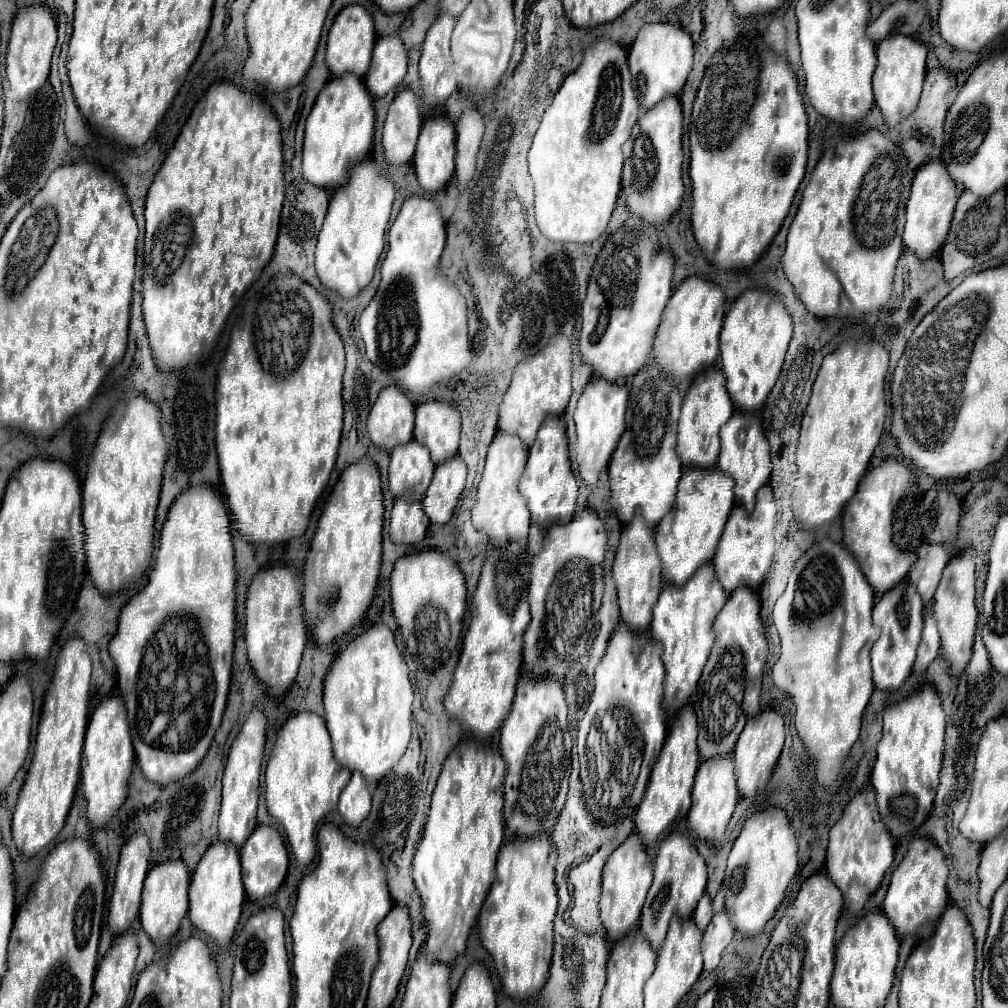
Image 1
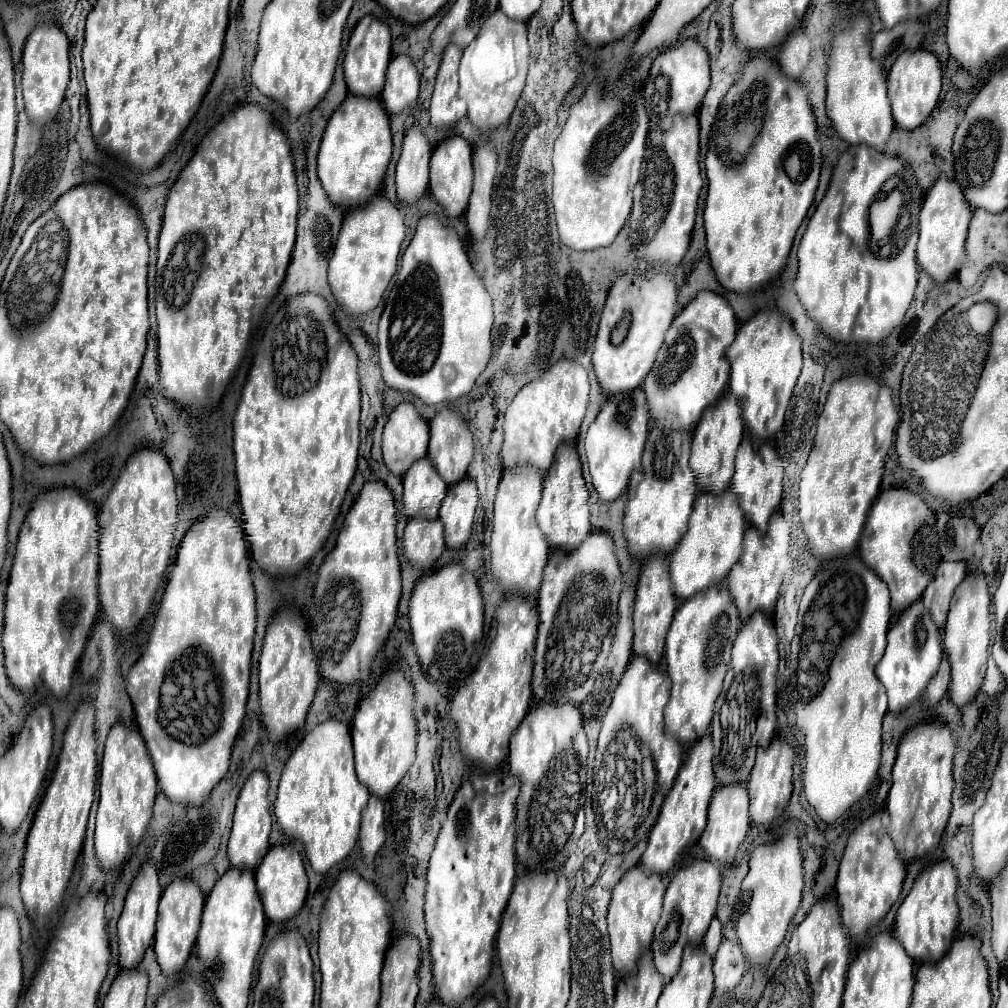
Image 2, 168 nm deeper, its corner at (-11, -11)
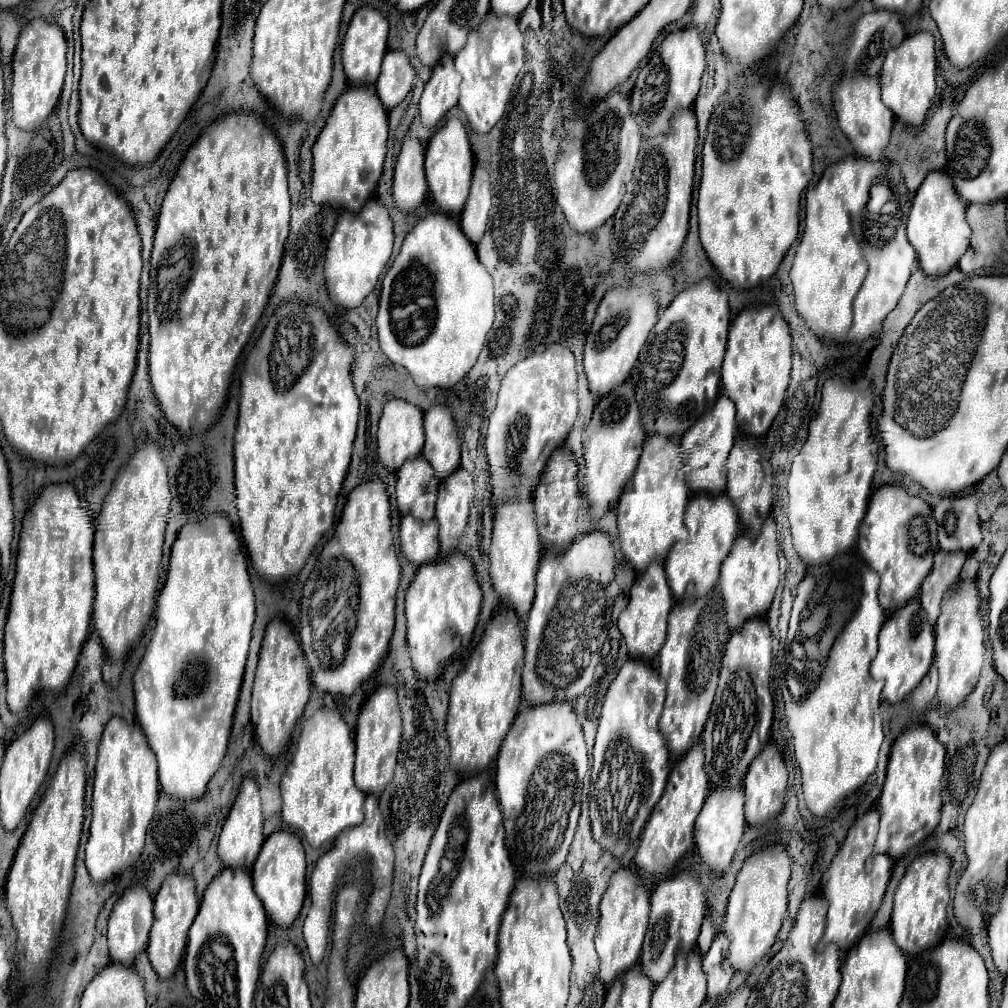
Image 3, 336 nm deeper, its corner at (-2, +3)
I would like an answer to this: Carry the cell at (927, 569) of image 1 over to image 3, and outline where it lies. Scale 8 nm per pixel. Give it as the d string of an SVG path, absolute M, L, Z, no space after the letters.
M937 552L935 554L933 568L929 576L923 580L921 594L919 594L921 608L927 612L931 624L935 624L939 616L943 594L959 580L959 572L965 558L967 558L965 552Z

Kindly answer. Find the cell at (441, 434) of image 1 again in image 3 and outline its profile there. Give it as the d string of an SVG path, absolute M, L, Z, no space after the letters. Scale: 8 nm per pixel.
M435 404L425 412L425 446L423 456L435 468L439 480L447 478L459 468L461 440L459 430L453 420L451 408L445 404Z

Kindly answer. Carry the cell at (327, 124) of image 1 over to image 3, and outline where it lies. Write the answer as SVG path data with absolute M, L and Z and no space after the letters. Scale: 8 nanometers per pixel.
M349 86L333 104L329 118L317 142L313 146L313 184L311 184L311 198L315 204L331 204L349 212L359 212L365 200L373 196L379 176L383 172L385 160L385 142L387 142L387 110L383 108L381 100L375 94L373 86Z

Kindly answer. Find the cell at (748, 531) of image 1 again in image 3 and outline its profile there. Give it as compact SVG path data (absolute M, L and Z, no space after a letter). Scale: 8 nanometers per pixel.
M767 516L763 520L761 532L753 538L749 532L743 532L737 536L727 560L721 564L721 576L719 576L719 588L721 596L725 602L725 612L727 612L727 624L729 628L739 628L743 622L755 618L755 616L765 616L775 590L779 582L779 546L777 546L777 526L773 516Z

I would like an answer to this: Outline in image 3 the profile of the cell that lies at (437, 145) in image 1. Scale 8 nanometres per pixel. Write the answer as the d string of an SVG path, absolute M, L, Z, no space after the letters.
M449 118L439 128L439 132L429 140L425 152L425 176L429 184L429 194L445 214L459 216L459 212L463 210L471 186L471 172L473 172L473 152L467 132L457 118Z

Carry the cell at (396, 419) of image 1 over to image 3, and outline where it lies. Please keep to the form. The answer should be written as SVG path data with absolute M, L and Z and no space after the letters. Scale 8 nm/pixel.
M389 400L377 430L381 464L389 470L399 470L403 460L421 454L423 442L423 412L405 400Z

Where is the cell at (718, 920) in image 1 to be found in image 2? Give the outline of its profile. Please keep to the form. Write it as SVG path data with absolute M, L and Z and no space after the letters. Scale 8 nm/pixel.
M724 940L718 948L718 954L714 958L714 994L722 996L730 990L734 990L744 974L744 958L738 956L738 946Z

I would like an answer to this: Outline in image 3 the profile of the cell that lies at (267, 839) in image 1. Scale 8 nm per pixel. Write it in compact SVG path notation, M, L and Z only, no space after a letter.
M273 832L265 840L253 864L251 874L253 874L255 894L261 898L269 918L283 928L291 926L303 906L305 892L307 892L305 888L305 850L303 850L301 840L291 832Z

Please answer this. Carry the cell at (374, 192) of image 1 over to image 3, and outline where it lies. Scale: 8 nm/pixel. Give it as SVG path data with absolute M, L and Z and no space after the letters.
M371 198L361 212L343 212L335 224L325 252L325 280L329 298L345 308L357 308L369 292L377 286L377 280L389 262L393 250L393 222L387 208Z

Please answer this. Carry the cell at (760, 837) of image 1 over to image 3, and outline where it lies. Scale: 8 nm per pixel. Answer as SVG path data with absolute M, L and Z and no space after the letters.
M781 844L755 850L737 874L725 914L725 934L729 938L729 960L735 970L751 970L773 946L787 912L787 882L791 858Z

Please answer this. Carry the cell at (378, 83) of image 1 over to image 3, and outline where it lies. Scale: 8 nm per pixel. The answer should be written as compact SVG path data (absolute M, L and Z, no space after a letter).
M389 50L383 58L381 74L377 80L377 96L387 110L395 108L413 88L415 70L409 64L409 56L401 50Z

